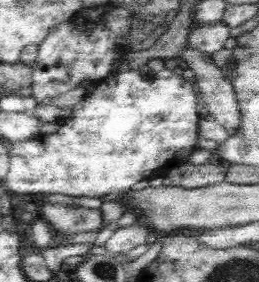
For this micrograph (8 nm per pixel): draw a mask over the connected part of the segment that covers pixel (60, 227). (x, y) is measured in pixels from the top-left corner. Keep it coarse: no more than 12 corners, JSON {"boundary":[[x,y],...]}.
{"boundary":[[42,206],[57,234],[102,230],[101,210]]}

